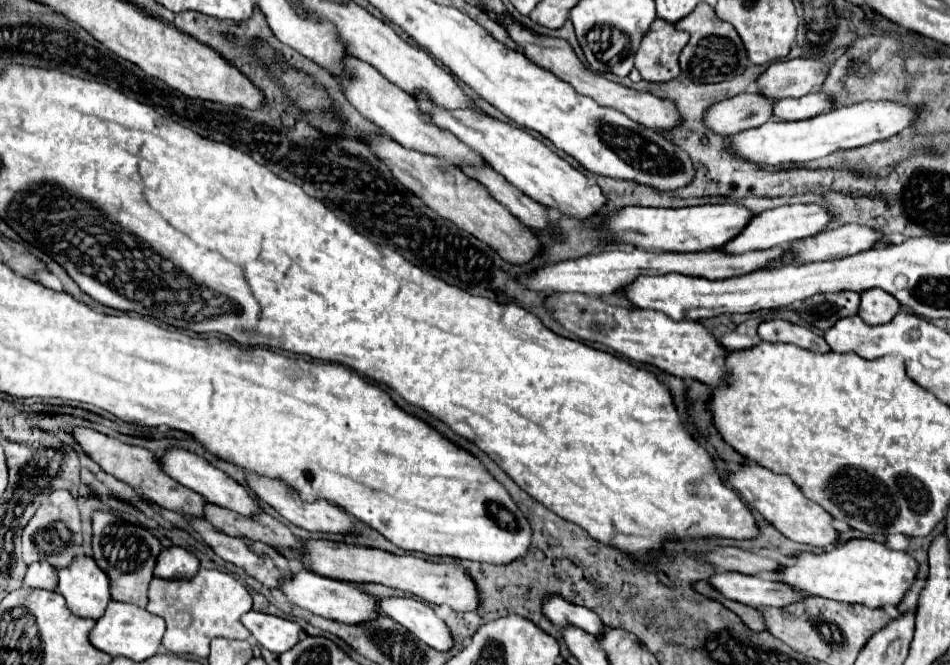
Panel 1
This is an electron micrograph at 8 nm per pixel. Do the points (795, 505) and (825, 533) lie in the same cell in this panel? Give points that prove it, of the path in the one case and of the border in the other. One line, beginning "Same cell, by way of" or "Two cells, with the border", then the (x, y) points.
Same cell, by way of (813, 524)

